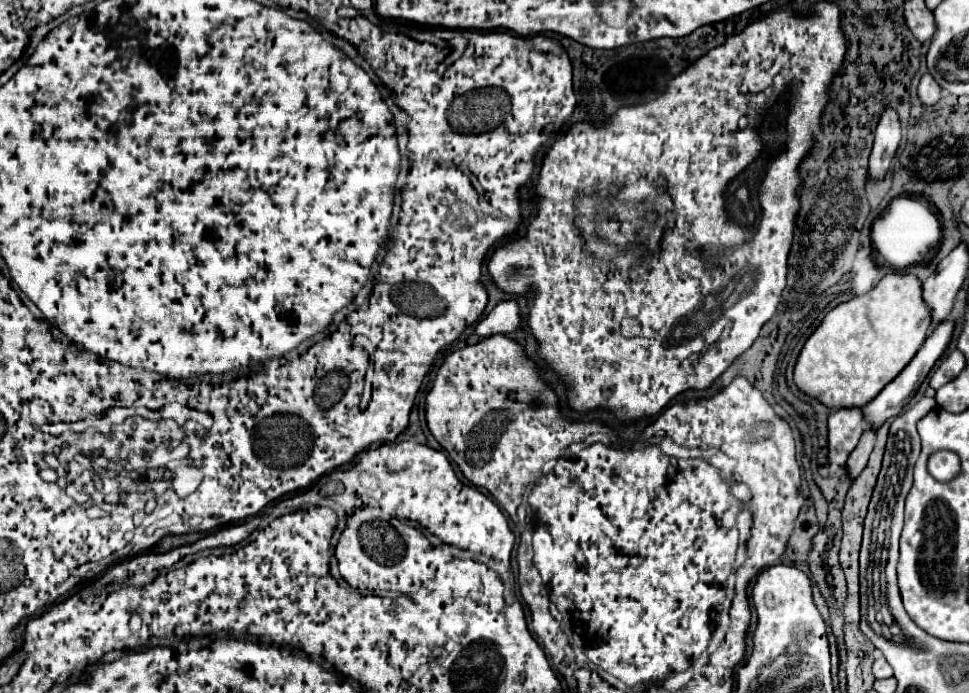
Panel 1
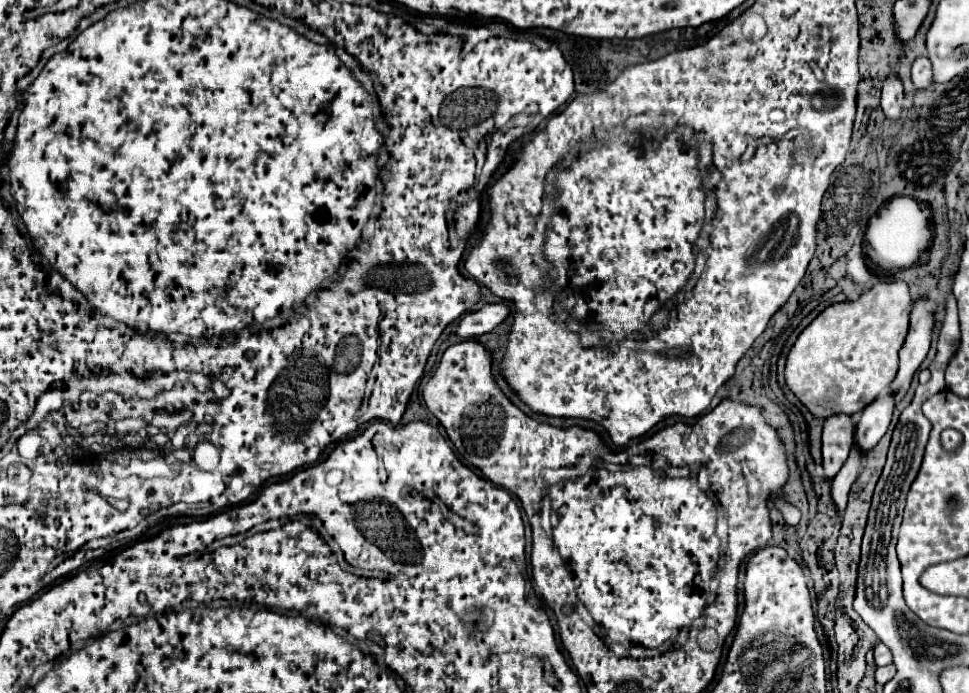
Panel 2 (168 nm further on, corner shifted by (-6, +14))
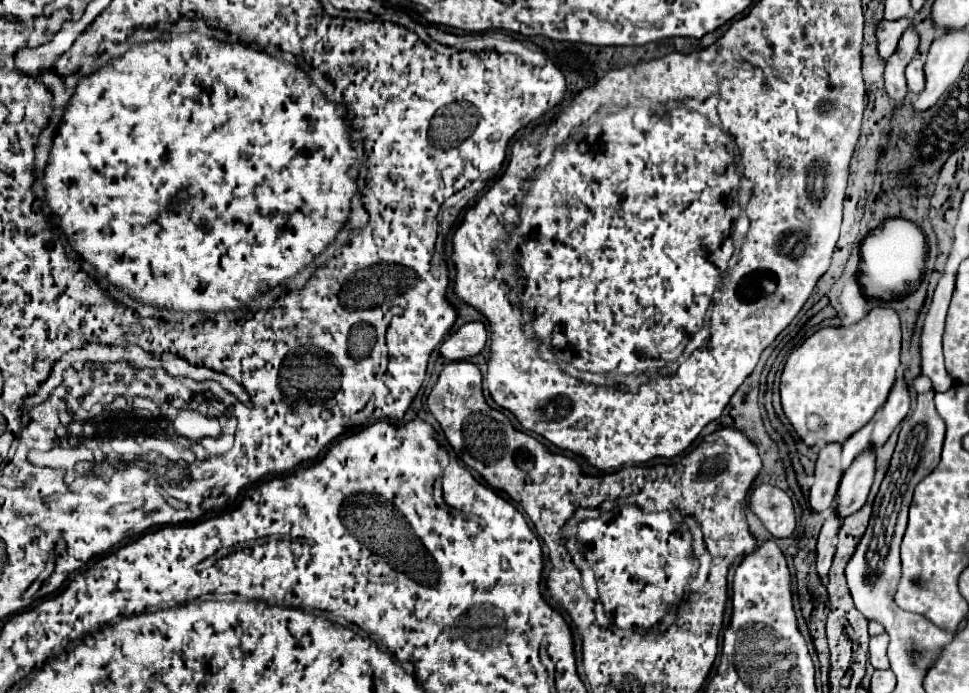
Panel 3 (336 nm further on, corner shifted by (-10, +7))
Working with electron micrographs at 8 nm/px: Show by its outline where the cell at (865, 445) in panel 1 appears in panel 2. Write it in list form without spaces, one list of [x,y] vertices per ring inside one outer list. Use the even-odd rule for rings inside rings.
[[[852,449],[846,463],[842,465],[842,469],[838,471],[838,475],[832,481],[832,499],[834,499],[840,513],[846,509],[848,491],[850,491],[852,483],[856,481],[858,473],[862,469],[862,463],[864,463],[864,457],[858,457],[858,453],[854,453],[854,449]]]

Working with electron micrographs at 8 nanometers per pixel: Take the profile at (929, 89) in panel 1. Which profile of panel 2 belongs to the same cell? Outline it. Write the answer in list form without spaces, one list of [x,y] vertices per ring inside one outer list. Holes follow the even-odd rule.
[[[918,57],[912,65],[912,83],[916,89],[926,89],[932,85],[932,65],[928,57]]]

